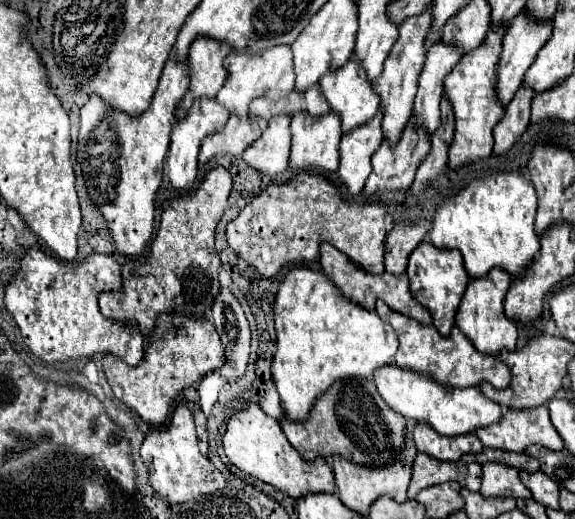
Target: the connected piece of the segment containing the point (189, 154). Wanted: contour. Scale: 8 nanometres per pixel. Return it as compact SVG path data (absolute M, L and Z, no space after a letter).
M199 98L197 102L193 102L189 114L181 122L175 124L173 134L171 134L171 146L169 146L169 152L167 152L167 166L165 166L169 184L175 190L191 190L195 186L197 154L199 154L201 142L203 142L203 138L221 132L227 118L229 118L227 110L223 106L219 106L219 102L215 98Z

